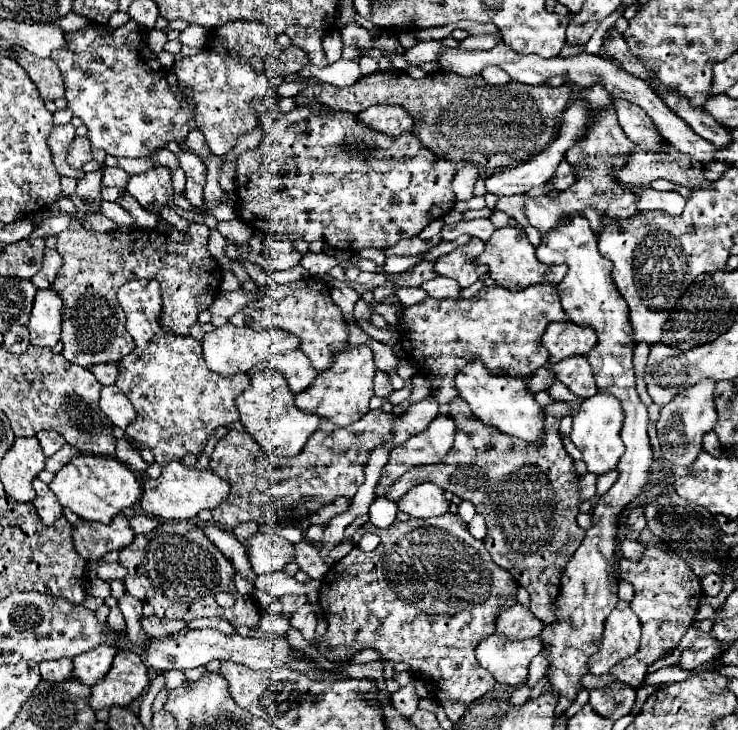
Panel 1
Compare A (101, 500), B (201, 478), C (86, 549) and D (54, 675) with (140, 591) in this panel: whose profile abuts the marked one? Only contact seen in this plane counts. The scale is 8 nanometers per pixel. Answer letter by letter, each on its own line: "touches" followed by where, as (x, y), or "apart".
A: apart
B: touches (176, 519)
C: touches (128, 544)
D: apart

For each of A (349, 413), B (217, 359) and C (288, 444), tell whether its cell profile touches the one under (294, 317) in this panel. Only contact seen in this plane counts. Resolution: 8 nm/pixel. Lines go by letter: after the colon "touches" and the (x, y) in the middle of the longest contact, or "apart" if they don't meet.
A: touches (331, 358)
B: touches (267, 328)
C: apart

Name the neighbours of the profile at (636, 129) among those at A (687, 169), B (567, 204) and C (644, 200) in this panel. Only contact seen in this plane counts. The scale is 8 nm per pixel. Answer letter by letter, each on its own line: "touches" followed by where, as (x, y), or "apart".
A: touches (649, 149)
B: touches (619, 123)
C: apart

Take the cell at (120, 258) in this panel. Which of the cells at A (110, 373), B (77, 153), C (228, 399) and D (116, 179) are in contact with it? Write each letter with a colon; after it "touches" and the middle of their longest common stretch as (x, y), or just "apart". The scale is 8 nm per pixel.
A: touches (102, 363)
B: apart
C: touches (158, 318)
D: apart

